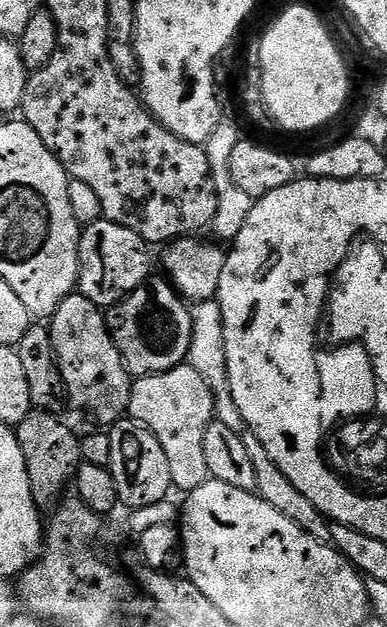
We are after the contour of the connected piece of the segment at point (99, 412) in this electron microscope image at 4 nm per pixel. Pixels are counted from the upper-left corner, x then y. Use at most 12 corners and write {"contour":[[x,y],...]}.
{"contour":[[74,294],[48,330],[72,407],[129,411],[133,380],[106,313]]}

